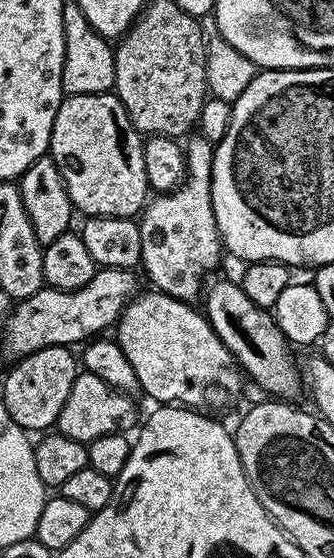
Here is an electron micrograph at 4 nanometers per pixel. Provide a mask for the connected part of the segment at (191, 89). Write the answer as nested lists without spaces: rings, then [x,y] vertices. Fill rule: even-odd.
[[[142,16],[122,35],[114,52],[114,90],[124,104],[132,124],[143,136],[162,135],[170,139],[181,139],[181,134],[189,135],[194,121],[202,114],[202,105],[208,99],[206,88],[206,51],[201,37],[194,38],[189,30],[191,19],[146,18]]]

